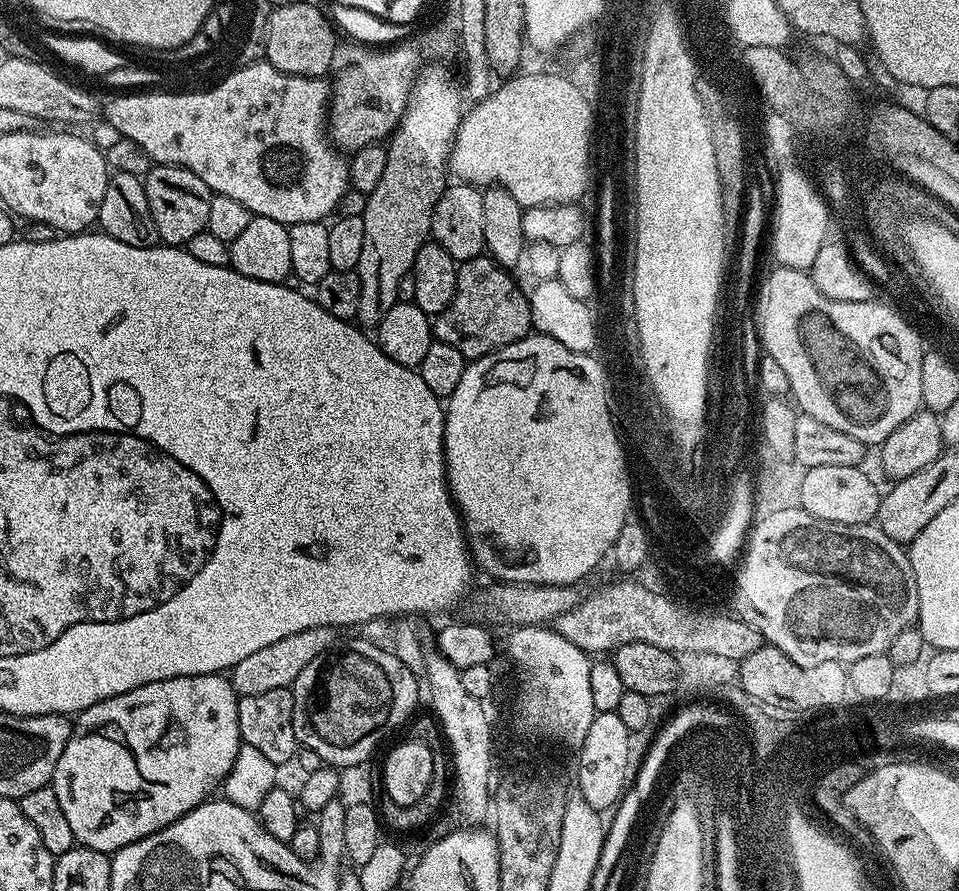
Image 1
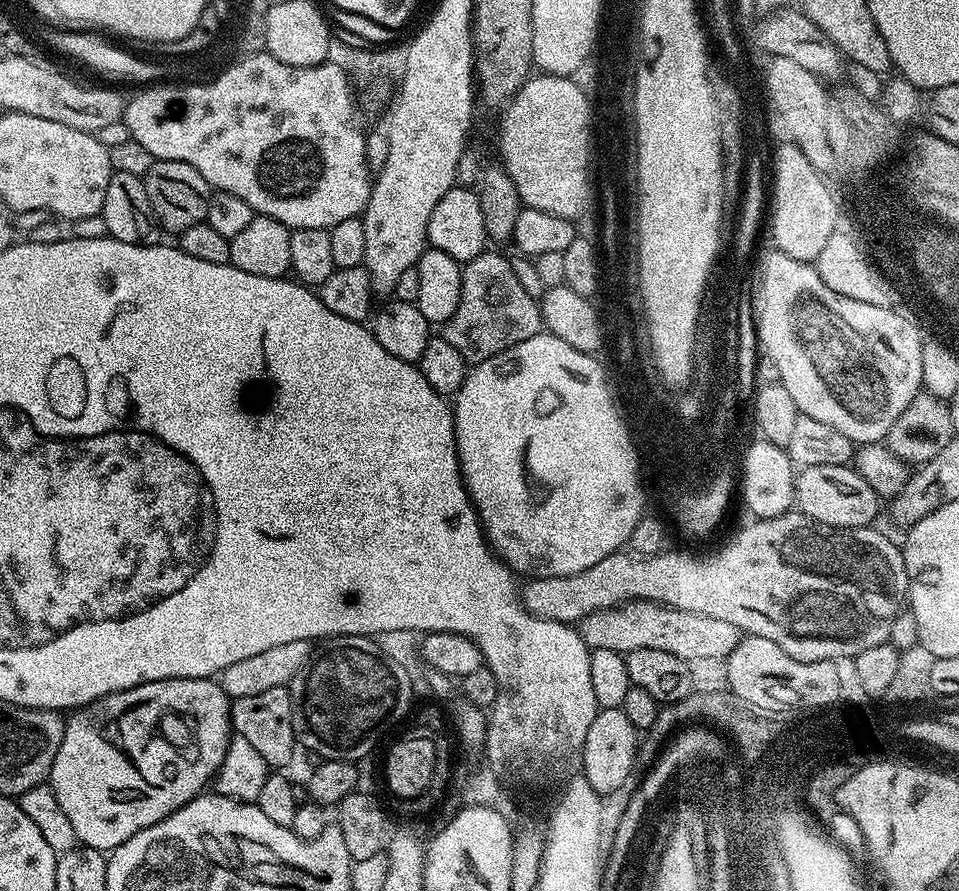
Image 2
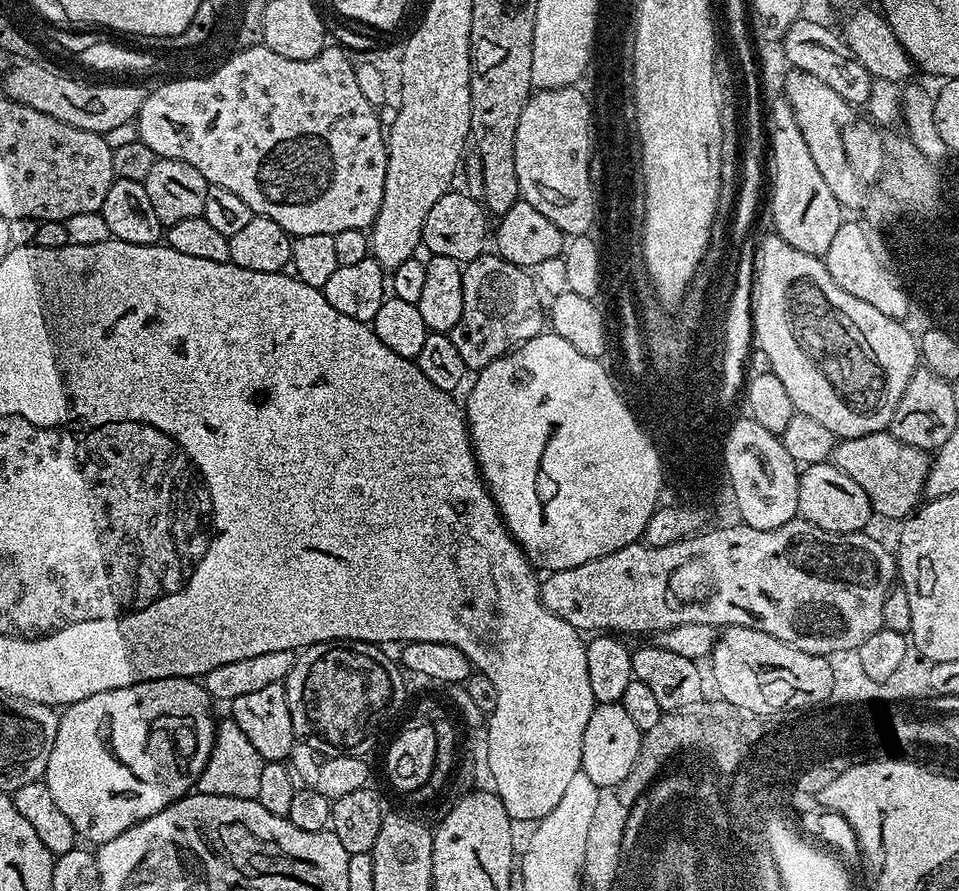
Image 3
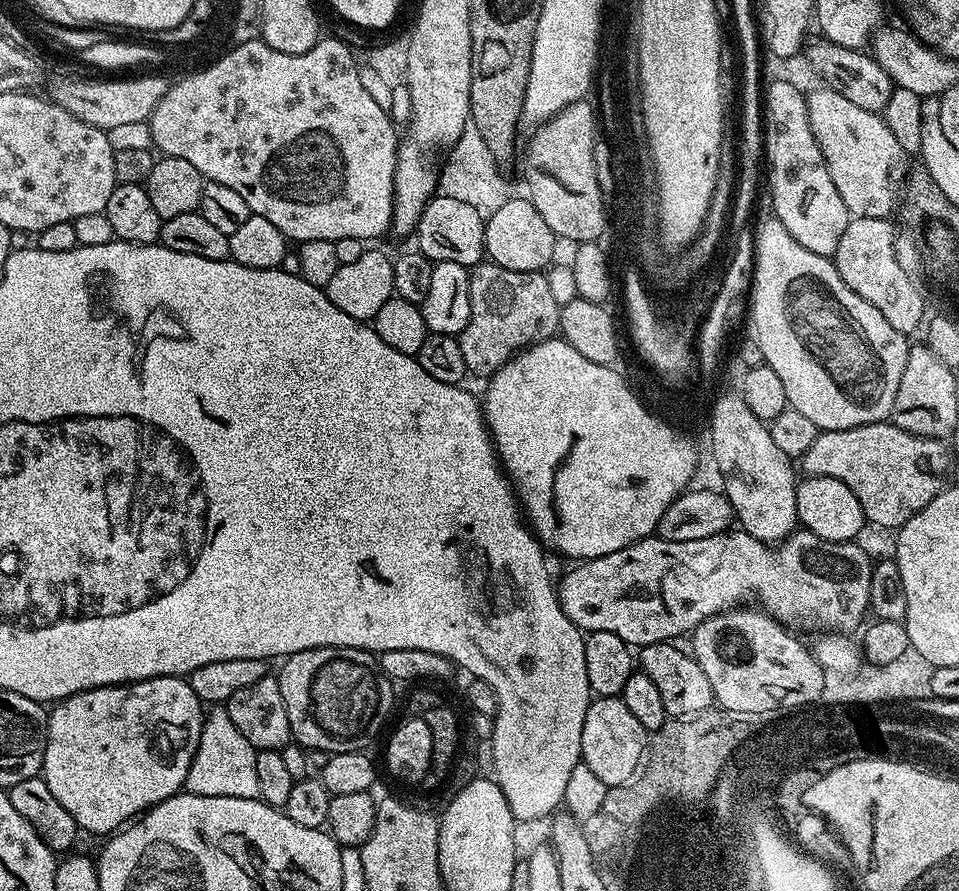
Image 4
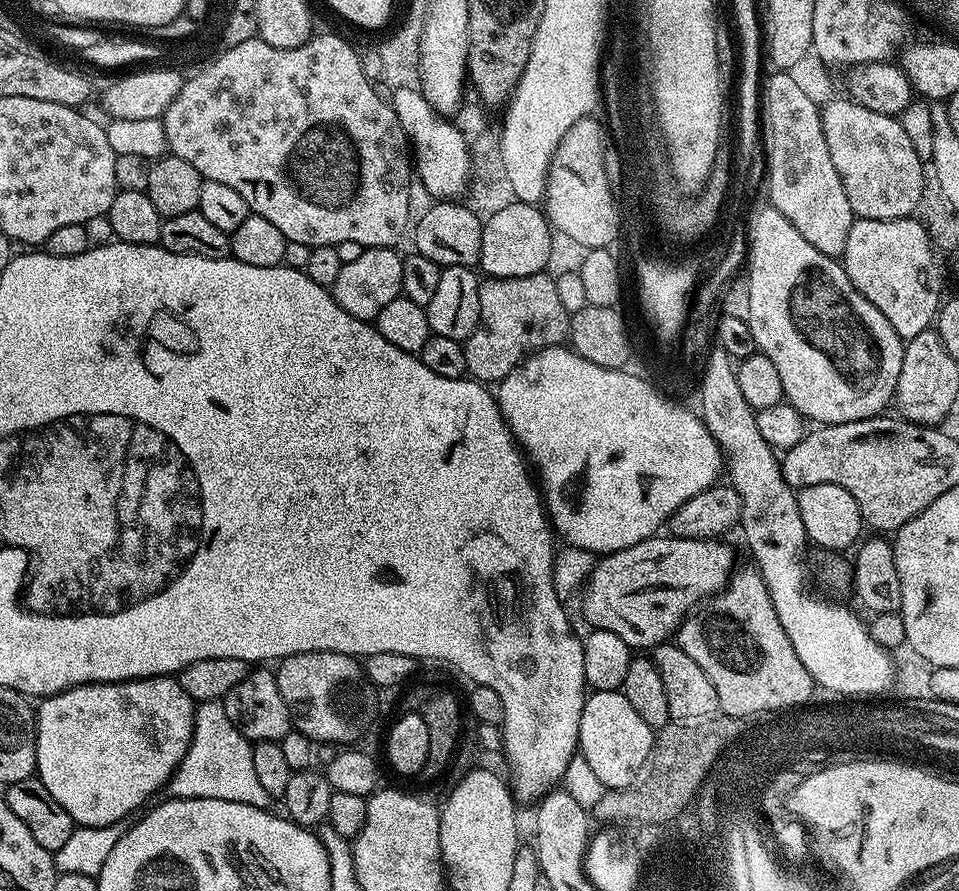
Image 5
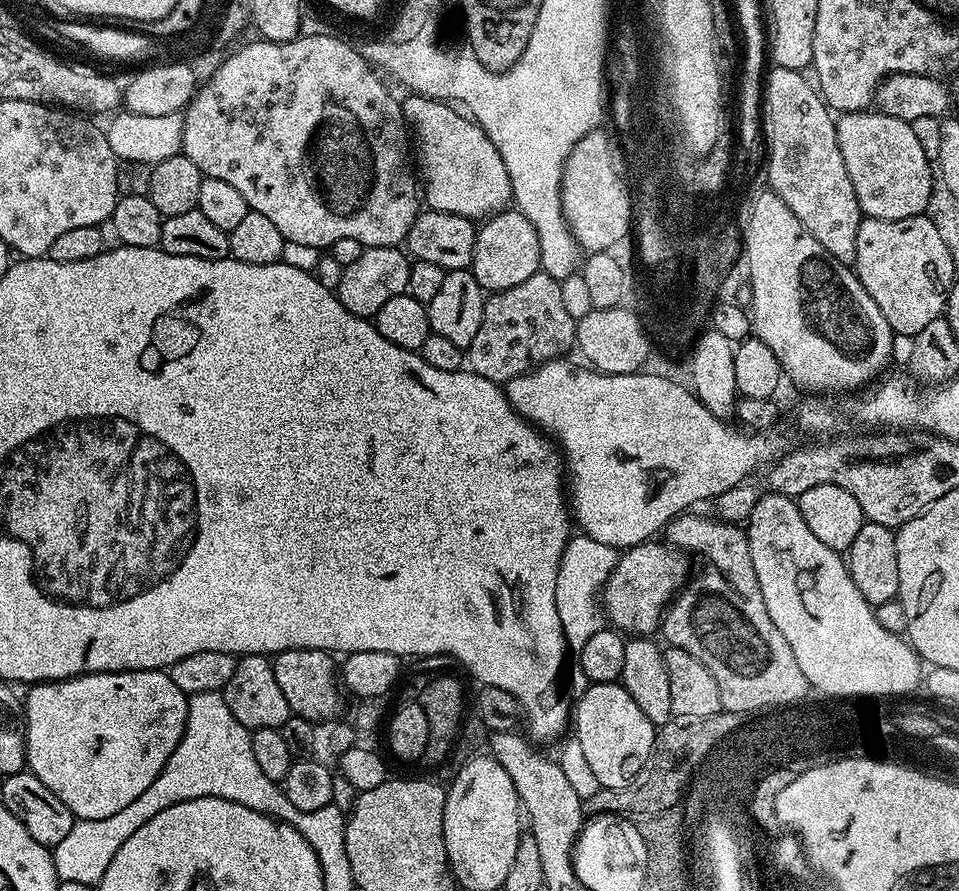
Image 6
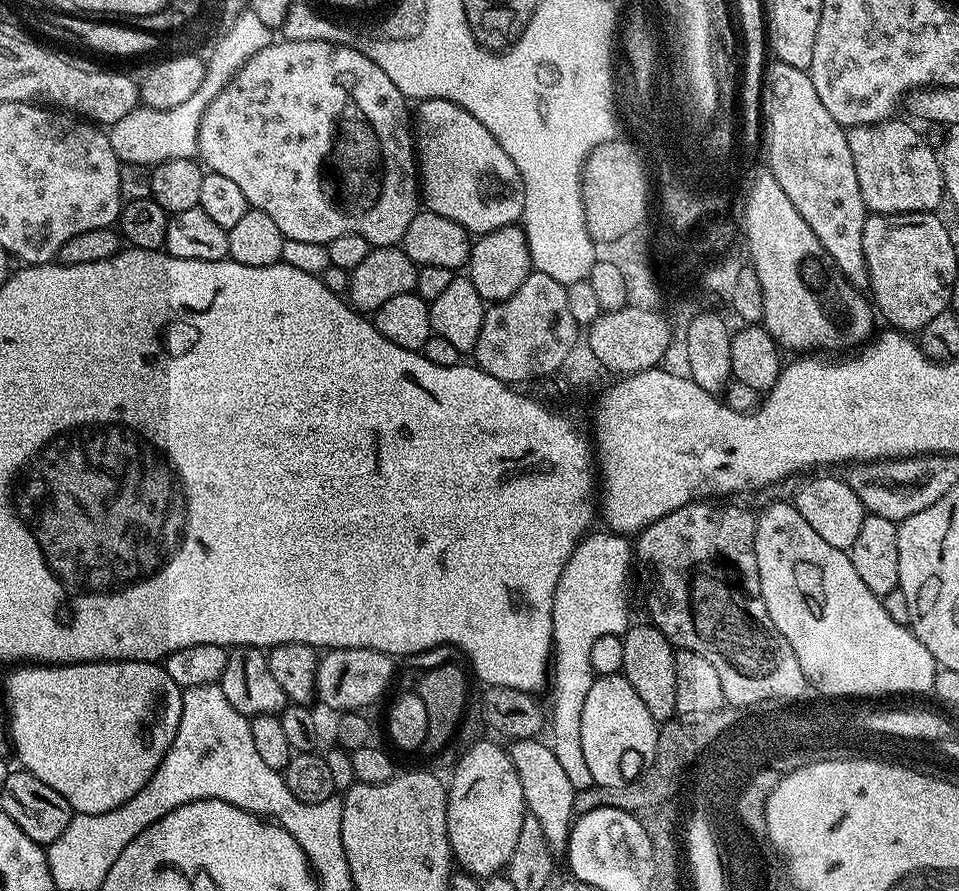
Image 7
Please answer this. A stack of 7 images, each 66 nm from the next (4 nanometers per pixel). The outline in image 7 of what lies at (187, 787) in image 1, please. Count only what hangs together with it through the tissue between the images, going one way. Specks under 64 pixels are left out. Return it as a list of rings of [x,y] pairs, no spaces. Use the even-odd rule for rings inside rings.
[[[94,660],[86,664],[50,664],[13,668],[16,669],[9,674],[8,681],[4,684],[4,696],[8,699],[6,731],[10,737],[11,751],[13,753],[16,751],[16,756],[20,759],[19,767],[23,771],[34,774],[34,778],[42,778],[42,782],[46,782],[46,786],[50,786],[50,790],[58,790],[58,794],[62,794],[62,798],[66,798],[73,813],[85,812],[93,816],[114,810],[130,798],[134,798],[134,794],[138,794],[138,790],[142,790],[142,786],[146,786],[146,782],[150,782],[154,770],[158,770],[158,766],[170,750],[170,746],[174,742],[174,734],[178,730],[178,722],[182,718],[184,693],[176,685],[174,678],[170,678],[170,674],[166,674],[163,666],[150,660]]]

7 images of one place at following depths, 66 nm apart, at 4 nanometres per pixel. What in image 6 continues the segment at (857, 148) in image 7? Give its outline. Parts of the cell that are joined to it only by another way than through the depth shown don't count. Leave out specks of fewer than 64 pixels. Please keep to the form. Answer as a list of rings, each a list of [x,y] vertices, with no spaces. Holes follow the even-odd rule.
[[[879,110],[847,112],[837,117],[836,137],[842,151],[843,164],[850,174],[851,186],[854,187],[855,197],[858,198],[859,208],[866,218],[876,217],[894,221],[925,213],[932,189],[936,185],[934,168],[932,162],[926,158],[911,123],[886,115]]]

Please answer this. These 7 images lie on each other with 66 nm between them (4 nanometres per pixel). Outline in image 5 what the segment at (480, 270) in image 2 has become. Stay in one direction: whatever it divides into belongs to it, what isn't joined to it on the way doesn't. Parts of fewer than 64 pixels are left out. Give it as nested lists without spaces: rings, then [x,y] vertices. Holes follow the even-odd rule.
[[[544,272],[530,274],[526,278],[481,279],[478,302],[480,303],[480,324],[474,330],[474,334],[470,334],[470,338],[463,341],[463,345],[468,367],[467,375],[485,385],[492,386],[504,380],[506,374],[510,374],[510,370],[514,370],[524,357],[534,352],[541,352],[544,348],[563,345],[569,339],[570,314],[558,298],[555,279]]]

